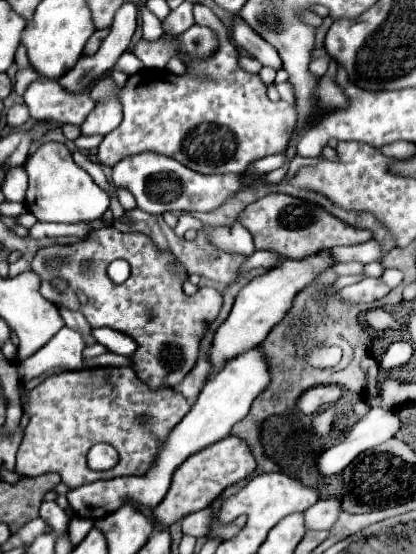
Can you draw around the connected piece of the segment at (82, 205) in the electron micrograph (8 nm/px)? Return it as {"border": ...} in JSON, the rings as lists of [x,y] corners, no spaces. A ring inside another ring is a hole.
{"border":[[[61,142],[41,144],[37,152],[25,160],[23,166],[29,174],[25,204],[39,222],[73,224],[83,220],[95,220],[95,218],[103,218],[103,214],[109,208],[107,192],[93,182],[89,172],[85,172],[81,166],[73,162],[69,148]]]}

